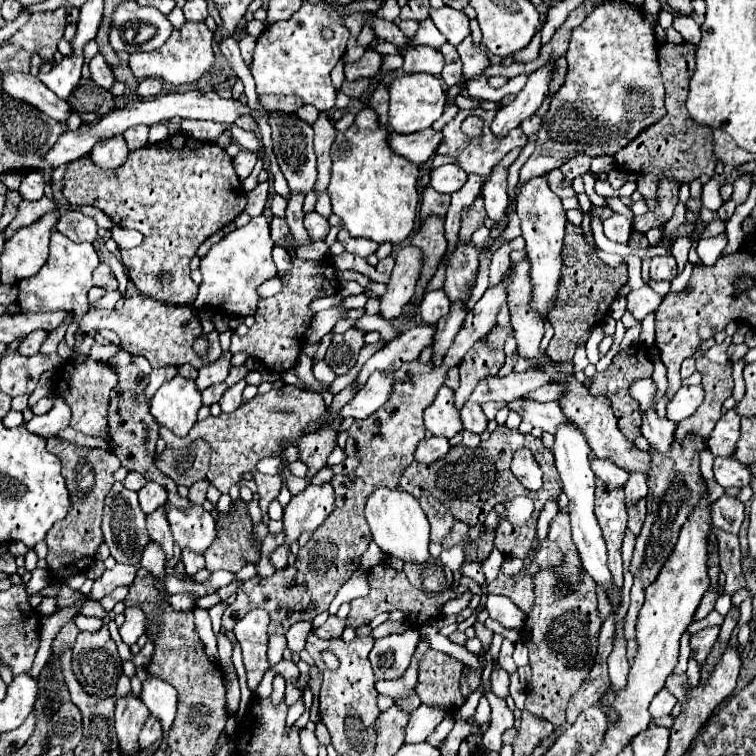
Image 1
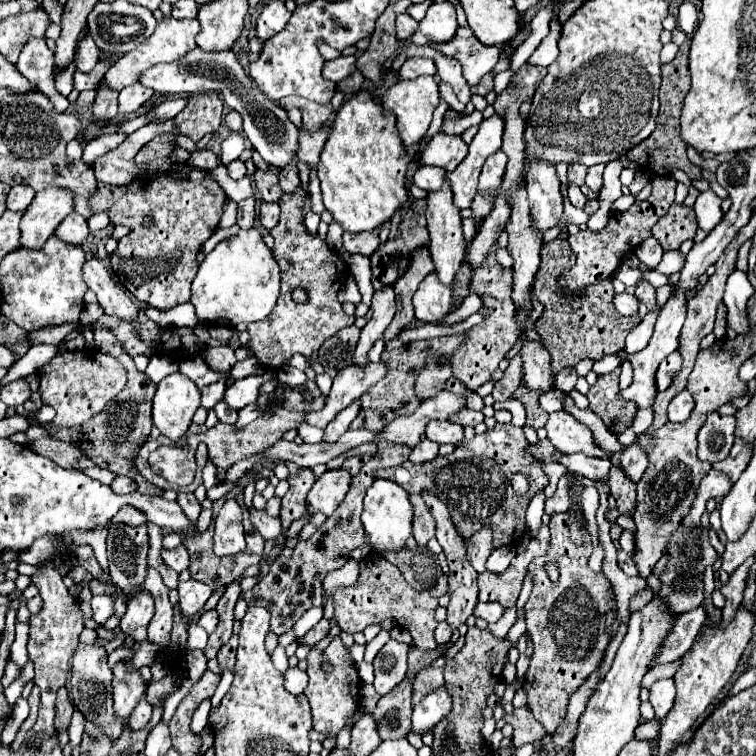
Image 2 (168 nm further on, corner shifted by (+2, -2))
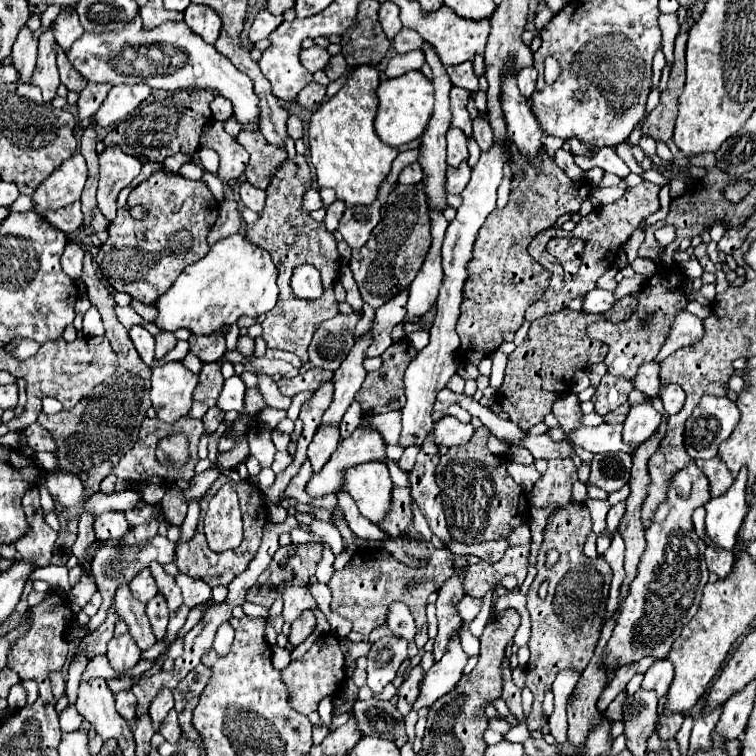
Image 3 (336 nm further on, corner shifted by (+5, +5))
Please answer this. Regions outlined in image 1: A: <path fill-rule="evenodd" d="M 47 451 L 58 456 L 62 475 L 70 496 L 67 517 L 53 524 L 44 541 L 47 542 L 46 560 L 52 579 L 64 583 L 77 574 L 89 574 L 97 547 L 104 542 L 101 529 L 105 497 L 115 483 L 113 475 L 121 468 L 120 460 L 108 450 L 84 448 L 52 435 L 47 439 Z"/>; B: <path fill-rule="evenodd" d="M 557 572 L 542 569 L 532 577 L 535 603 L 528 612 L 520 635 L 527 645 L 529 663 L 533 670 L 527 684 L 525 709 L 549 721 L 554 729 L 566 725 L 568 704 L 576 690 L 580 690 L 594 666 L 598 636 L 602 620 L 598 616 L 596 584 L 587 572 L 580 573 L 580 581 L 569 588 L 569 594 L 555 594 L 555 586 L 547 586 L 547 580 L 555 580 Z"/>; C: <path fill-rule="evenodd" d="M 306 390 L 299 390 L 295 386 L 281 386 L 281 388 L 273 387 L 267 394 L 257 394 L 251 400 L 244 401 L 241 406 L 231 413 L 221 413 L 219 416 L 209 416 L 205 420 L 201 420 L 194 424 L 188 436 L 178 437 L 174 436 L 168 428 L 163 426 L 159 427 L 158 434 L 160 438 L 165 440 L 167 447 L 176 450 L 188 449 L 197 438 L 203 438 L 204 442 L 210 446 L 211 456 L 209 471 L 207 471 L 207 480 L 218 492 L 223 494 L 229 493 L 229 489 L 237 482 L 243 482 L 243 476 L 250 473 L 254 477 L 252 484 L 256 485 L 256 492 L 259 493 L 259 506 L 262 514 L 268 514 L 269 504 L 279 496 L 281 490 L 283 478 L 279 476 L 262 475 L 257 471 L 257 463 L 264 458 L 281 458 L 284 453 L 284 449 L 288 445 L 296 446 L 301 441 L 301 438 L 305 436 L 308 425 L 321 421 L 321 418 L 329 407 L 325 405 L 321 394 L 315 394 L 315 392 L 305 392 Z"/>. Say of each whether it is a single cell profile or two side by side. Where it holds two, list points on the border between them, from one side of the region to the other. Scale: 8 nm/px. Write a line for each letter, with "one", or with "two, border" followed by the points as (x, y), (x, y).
A: one
B: one
C: one

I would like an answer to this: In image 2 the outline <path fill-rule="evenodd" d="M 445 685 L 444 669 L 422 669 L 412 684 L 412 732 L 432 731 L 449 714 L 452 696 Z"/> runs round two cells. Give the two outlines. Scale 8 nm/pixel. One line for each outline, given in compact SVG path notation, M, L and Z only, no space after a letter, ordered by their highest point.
M422 669L414 676L412 684L411 707L419 704L425 696L432 693L435 689L440 689L440 686L445 685L444 669Z
M440 686L425 696L419 704L412 707L412 732L422 734L432 731L437 722L449 714L452 707L452 696L448 687Z

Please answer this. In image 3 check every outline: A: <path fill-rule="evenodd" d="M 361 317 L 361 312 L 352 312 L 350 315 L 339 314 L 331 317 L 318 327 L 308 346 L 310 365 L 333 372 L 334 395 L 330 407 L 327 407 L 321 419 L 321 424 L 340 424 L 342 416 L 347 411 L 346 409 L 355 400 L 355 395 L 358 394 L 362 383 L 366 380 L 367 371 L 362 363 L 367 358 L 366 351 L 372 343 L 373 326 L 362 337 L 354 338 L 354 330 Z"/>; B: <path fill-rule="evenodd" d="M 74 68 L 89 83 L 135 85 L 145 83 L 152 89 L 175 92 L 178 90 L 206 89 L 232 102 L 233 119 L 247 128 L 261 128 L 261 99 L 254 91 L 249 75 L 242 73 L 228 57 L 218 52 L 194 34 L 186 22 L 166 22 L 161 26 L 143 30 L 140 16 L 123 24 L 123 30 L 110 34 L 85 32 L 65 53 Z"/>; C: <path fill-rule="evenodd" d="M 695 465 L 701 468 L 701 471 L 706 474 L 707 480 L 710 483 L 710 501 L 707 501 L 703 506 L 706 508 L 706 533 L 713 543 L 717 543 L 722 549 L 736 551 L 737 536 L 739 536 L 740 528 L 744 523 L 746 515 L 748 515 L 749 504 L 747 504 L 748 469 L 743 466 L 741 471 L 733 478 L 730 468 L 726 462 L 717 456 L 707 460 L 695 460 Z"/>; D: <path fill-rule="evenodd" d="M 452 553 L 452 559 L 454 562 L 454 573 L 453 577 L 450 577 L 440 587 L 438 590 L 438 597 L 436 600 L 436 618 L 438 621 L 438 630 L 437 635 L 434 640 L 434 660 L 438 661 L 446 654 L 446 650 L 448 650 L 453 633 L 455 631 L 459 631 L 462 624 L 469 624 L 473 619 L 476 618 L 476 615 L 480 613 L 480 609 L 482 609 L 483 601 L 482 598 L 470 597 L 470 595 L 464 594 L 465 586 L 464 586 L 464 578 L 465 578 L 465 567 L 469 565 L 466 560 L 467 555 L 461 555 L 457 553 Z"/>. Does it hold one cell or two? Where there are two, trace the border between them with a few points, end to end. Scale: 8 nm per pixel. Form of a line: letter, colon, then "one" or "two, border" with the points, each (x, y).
A: two, border (355, 338), (347, 355), (337, 368), (332, 371)
B: one
C: two, border (733, 478), (724, 492), (711, 498)
D: two, border (465, 594), (456, 606), (456, 610), (463, 623)

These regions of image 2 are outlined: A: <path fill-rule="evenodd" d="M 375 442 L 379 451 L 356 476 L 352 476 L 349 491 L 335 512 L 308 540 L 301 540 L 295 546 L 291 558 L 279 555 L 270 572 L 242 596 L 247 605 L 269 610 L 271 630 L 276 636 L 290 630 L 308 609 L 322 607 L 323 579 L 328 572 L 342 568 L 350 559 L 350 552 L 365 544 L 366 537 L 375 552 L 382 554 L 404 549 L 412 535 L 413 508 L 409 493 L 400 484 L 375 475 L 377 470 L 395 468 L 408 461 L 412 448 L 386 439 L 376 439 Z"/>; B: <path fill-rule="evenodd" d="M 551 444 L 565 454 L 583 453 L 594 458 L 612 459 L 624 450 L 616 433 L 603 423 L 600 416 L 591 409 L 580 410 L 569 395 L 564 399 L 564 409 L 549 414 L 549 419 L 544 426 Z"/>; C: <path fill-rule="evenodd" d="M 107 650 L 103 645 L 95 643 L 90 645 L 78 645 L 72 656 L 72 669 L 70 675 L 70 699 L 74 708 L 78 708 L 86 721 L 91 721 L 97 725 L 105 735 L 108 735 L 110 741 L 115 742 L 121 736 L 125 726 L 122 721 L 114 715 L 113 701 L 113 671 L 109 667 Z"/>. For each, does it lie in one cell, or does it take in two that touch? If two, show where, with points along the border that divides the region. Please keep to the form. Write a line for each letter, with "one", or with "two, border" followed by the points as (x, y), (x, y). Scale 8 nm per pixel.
A: two, border (376, 477), (366, 489), (361, 502), (360, 521), (366, 536)
B: two, border (564, 409), (584, 423), (592, 434), (593, 440), (603, 450), (607, 450), (613, 455)
C: one

